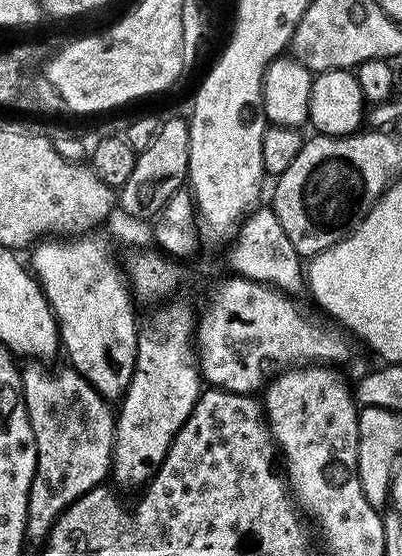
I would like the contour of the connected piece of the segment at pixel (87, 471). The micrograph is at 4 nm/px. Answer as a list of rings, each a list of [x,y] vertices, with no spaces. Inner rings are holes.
[[[25,365],[21,372],[21,396],[31,421],[31,433],[35,433],[37,446],[37,468],[29,490],[27,505],[27,525],[25,534],[30,540],[44,540],[53,527],[53,523],[83,493],[92,487],[102,486],[106,482],[113,465],[113,429],[115,411],[110,400],[93,388],[76,369],[68,365],[49,367],[45,365]]]

